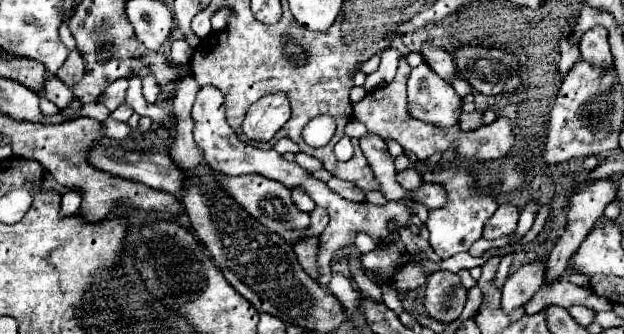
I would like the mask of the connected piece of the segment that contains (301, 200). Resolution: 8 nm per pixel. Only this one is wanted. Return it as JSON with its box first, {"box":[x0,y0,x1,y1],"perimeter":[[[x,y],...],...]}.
{"box":[292,190,316,212],"perimeter":[[[292,190],[294,194],[294,204],[300,208],[300,210],[306,210],[306,212],[312,212],[316,208],[314,202],[310,202],[310,196],[308,194],[302,194],[302,190]]]}

